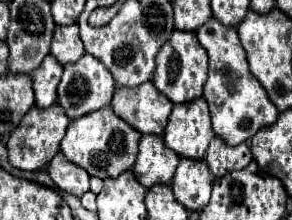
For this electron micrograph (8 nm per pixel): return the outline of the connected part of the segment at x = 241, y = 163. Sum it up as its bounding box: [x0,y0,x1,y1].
[205,136,253,178]

